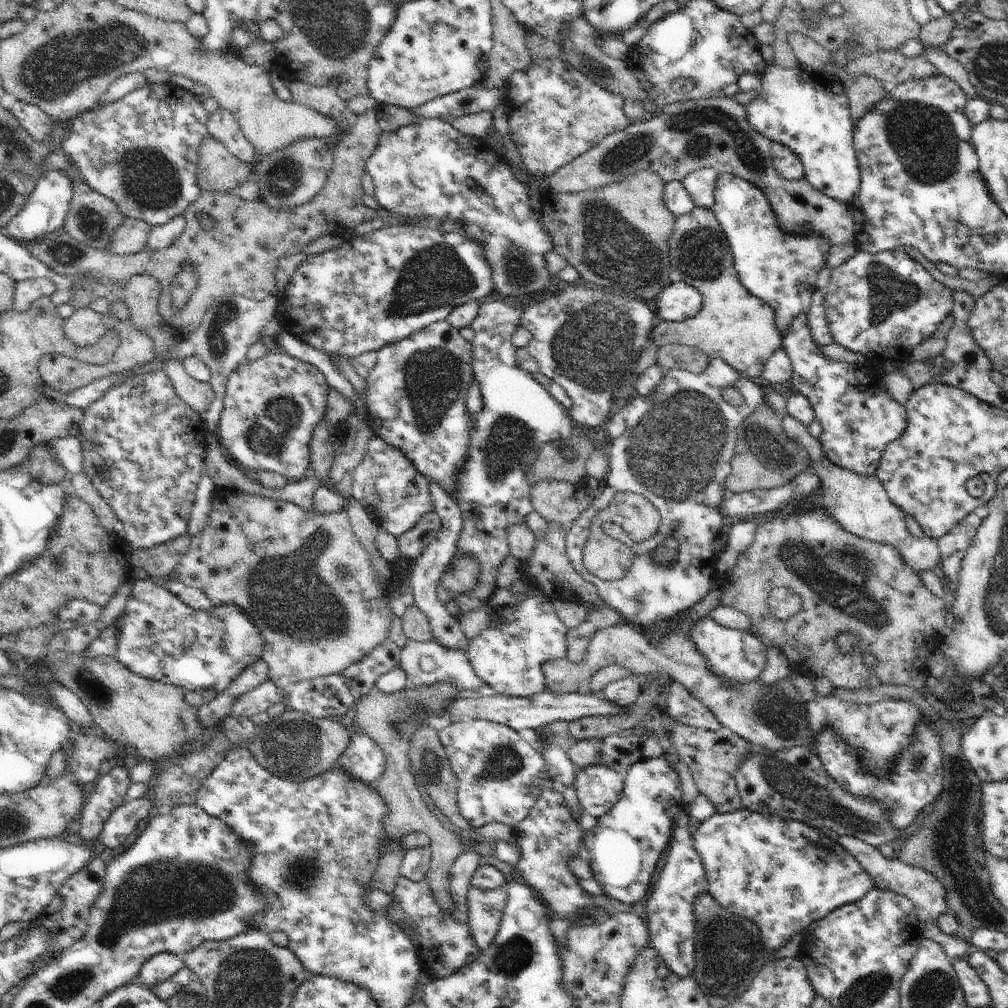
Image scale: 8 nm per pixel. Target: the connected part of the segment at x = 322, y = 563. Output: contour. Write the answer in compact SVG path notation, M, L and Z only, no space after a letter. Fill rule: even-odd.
M218 488L212 494L212 512L206 519L204 528L200 534L191 538L188 552L182 556L182 560L175 566L176 578L186 584L201 590L212 601L213 606L222 606L222 604L232 604L240 606L242 610L255 622L256 626L260 626L262 638L264 638L264 654L262 659L268 664L270 672L269 679L274 682L278 688L282 690L290 690L291 684L303 680L312 680L318 677L338 674L342 670L346 670L348 666L360 662L367 654L370 654L376 646L382 642L392 624L392 614L389 609L390 593L392 589L388 584L380 582L374 568L370 566L370 554L366 552L366 548L362 544L354 540L352 526L350 526L350 518L348 518L348 509L340 510L336 514L312 514L307 510L301 510L300 506L284 502L283 500L274 500L273 498L264 498L260 494L248 494L248 492L240 492L240 490L230 490L229 488Z

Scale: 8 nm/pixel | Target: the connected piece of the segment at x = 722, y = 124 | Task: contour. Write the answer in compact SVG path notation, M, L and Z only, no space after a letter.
M734 95L692 99L668 105L656 114L631 122L620 132L609 134L598 146L593 146L550 178L541 179L540 186L553 194L576 193L604 188L638 170L652 170L669 183L683 181L698 169L714 169L718 174L734 174L760 186L786 234L798 236L804 234L806 226L812 226L810 230L826 238L830 247L855 242L855 222L849 205L822 194L804 177L786 180L772 162L772 143L770 138L752 128L746 105L736 102Z

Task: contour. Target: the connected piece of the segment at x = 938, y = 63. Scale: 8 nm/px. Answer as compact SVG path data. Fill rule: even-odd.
M923 46L926 58L937 68L939 72L948 76L960 85L960 88L967 94L969 99L984 99L982 94L972 84L968 78L968 71L960 62L950 58L943 51L943 48L934 48L934 46Z

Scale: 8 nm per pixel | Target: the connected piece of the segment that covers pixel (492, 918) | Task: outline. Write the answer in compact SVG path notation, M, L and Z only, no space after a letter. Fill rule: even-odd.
M470 884L467 896L467 920L477 950L486 951L498 933L507 904L507 885L492 891L482 891Z

